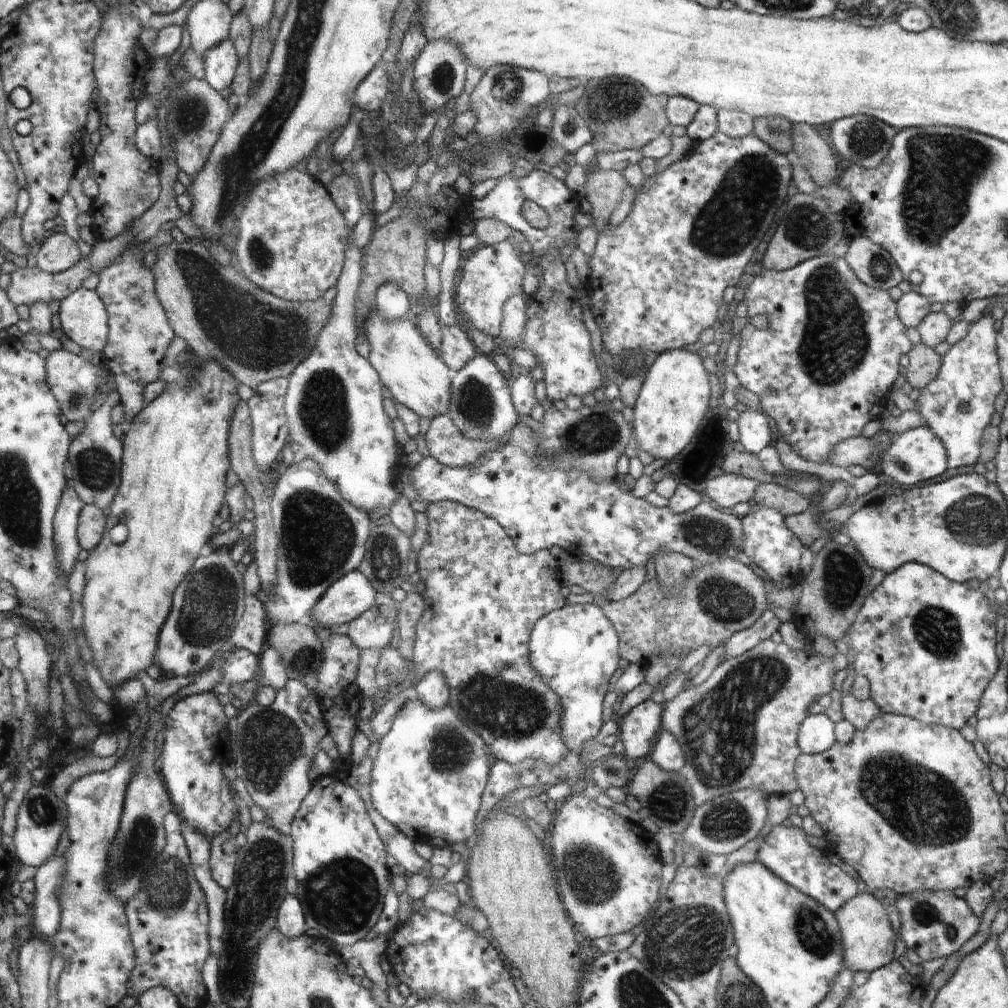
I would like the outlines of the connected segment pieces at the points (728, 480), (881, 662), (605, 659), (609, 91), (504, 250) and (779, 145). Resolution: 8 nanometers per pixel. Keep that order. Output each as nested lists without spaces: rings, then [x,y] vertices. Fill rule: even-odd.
[[[724,473],[707,482],[706,494],[712,504],[724,510],[724,508],[733,508],[740,502],[750,502],[758,486],[760,486],[758,480]]]
[[[909,562],[894,570],[894,572],[886,574],[884,579],[872,592],[866,597],[865,606],[861,607],[857,618],[853,622],[852,629],[848,632],[852,644],[849,645],[851,653],[854,655],[854,670],[856,675],[865,676],[870,684],[870,697],[878,705],[881,712],[904,715],[913,719],[918,719],[926,724],[935,724],[938,726],[947,726],[960,730],[966,726],[969,718],[976,714],[980,699],[986,686],[990,684],[990,680],[994,678],[997,670],[1001,669],[1002,657],[998,658],[998,650],[1002,650],[1002,638],[998,638],[998,610],[997,617],[994,610],[991,610],[990,602],[986,597],[986,593],[980,591],[979,588],[974,589],[969,582],[958,583],[952,582],[945,575],[940,574],[936,570],[932,570],[929,566],[917,562]],[[894,626],[899,626],[900,631],[893,635],[891,630]]]
[[[566,604],[559,609],[545,614],[533,626],[532,637],[529,641],[529,661],[534,670],[538,671],[540,678],[560,696],[562,712],[562,740],[568,750],[580,754],[583,744],[594,739],[596,732],[602,726],[602,702],[604,694],[608,692],[608,682],[618,668],[618,634],[613,623],[606,618],[605,611],[595,604]]]
[[[624,78],[588,79],[582,98],[578,100],[578,110],[588,122],[594,135],[591,145],[597,152],[616,152],[624,149],[638,150],[648,145],[656,136],[661,136],[668,120],[664,106],[668,106],[666,94],[648,94],[638,82]]]
[[[508,240],[495,245],[478,246],[468,253],[462,261],[458,273],[454,293],[458,301],[459,310],[468,326],[482,330],[484,334],[496,339],[502,326],[503,306],[518,292],[522,292],[522,278],[524,278],[524,264],[518,258],[516,250],[508,244]]]
[[[780,116],[753,119],[756,136],[766,142],[772,150],[787,154],[793,151],[792,123]]]

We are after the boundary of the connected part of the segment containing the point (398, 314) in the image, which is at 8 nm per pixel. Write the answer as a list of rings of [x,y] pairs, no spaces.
[[[384,282],[378,286],[374,309],[388,320],[398,320],[407,316],[410,310],[408,301],[406,292],[396,282]]]

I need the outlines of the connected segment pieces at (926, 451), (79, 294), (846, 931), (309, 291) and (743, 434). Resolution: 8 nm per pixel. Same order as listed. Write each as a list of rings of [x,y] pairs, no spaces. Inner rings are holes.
[[[927,426],[912,428],[904,434],[897,434],[882,456],[882,475],[892,483],[902,486],[914,486],[918,482],[933,481],[946,472],[949,455],[944,443]]]
[[[79,288],[61,302],[63,330],[75,343],[95,352],[104,352],[111,331],[110,314],[97,289]]]
[[[865,887],[862,894],[857,894],[852,900],[845,902],[841,909],[833,912],[841,928],[842,946],[844,946],[844,967],[852,972],[872,972],[880,969],[894,958],[894,932],[888,922],[888,908],[884,912],[884,904],[874,896],[872,889]]]
[[[303,167],[268,176],[252,190],[240,218],[237,236],[240,240],[235,253],[245,277],[278,298],[296,302],[318,300],[336,286],[336,280],[340,280],[344,272],[345,252],[350,244],[346,218],[338,210],[328,188]]]
[[[752,409],[740,413],[737,420],[739,428],[738,447],[750,454],[760,454],[775,439],[770,418]]]

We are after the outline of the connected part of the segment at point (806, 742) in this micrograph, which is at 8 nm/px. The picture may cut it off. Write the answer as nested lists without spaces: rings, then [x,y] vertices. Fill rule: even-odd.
[[[826,713],[810,715],[800,726],[797,742],[802,753],[824,753],[837,743],[836,723],[832,722]]]

